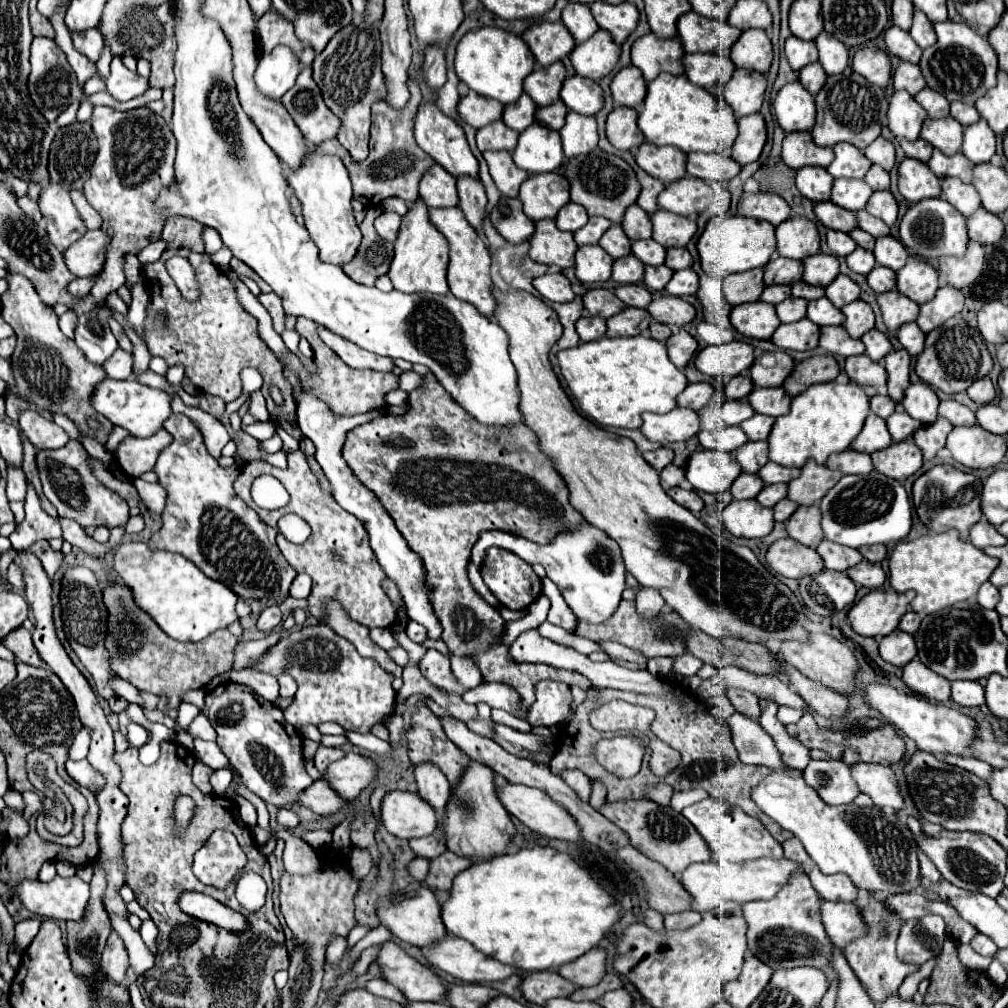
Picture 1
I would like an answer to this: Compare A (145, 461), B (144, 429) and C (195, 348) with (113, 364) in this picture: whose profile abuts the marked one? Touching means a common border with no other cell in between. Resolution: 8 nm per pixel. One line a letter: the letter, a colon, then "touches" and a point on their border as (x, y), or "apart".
A: apart
B: touches (119, 379)
C: apart

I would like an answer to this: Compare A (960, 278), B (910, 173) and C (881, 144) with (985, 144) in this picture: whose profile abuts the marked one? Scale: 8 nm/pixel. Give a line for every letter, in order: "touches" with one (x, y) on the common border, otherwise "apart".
A: apart
B: apart
C: apart

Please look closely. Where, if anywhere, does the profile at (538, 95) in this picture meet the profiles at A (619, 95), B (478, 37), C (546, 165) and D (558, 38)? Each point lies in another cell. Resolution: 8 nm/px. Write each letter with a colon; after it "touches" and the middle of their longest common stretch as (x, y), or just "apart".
A: apart
B: touches (524, 80)
C: apart
D: touches (551, 63)

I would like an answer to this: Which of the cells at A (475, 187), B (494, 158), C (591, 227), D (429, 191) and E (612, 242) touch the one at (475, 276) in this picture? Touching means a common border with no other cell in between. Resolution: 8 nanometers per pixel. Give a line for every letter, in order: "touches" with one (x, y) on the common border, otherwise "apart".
A: touches (467, 219)
B: apart
C: apart
D: touches (442, 207)
E: apart

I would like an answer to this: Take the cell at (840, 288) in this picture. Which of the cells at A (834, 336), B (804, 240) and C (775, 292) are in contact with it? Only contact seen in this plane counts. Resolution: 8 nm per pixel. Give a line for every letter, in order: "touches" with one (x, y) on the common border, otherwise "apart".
A: apart
B: apart
C: apart

